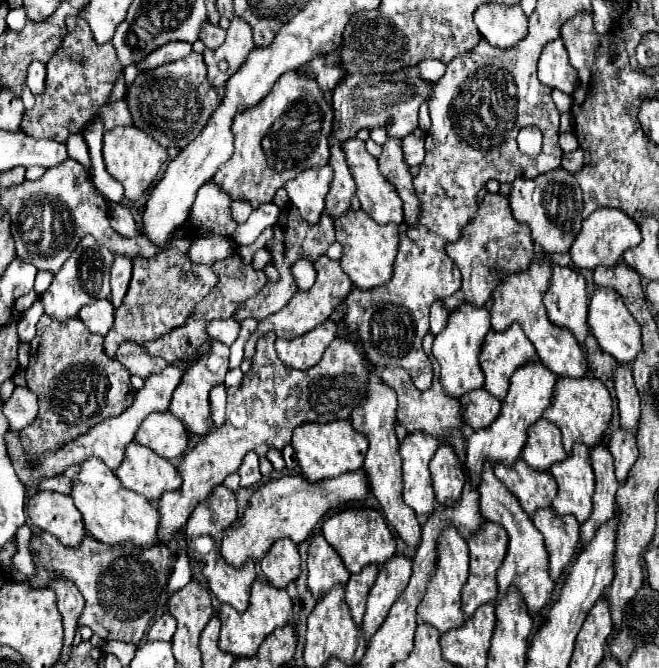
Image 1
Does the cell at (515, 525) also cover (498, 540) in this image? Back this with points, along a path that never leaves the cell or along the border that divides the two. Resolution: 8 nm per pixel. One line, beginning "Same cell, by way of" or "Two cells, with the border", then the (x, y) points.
Two cells, with the border (486, 521), (500, 524), (509, 535), (509, 547), (505, 559), (502, 561), (501, 567), (497, 572), (499, 596)

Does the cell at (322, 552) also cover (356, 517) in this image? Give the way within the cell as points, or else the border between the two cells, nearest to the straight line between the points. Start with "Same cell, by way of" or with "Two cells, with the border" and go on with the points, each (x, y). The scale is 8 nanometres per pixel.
Two cells, with the border (321, 532), (325, 540), (331, 545), (331, 548), (334, 548), (335, 552), (339, 554), (345, 568), (350, 573)

